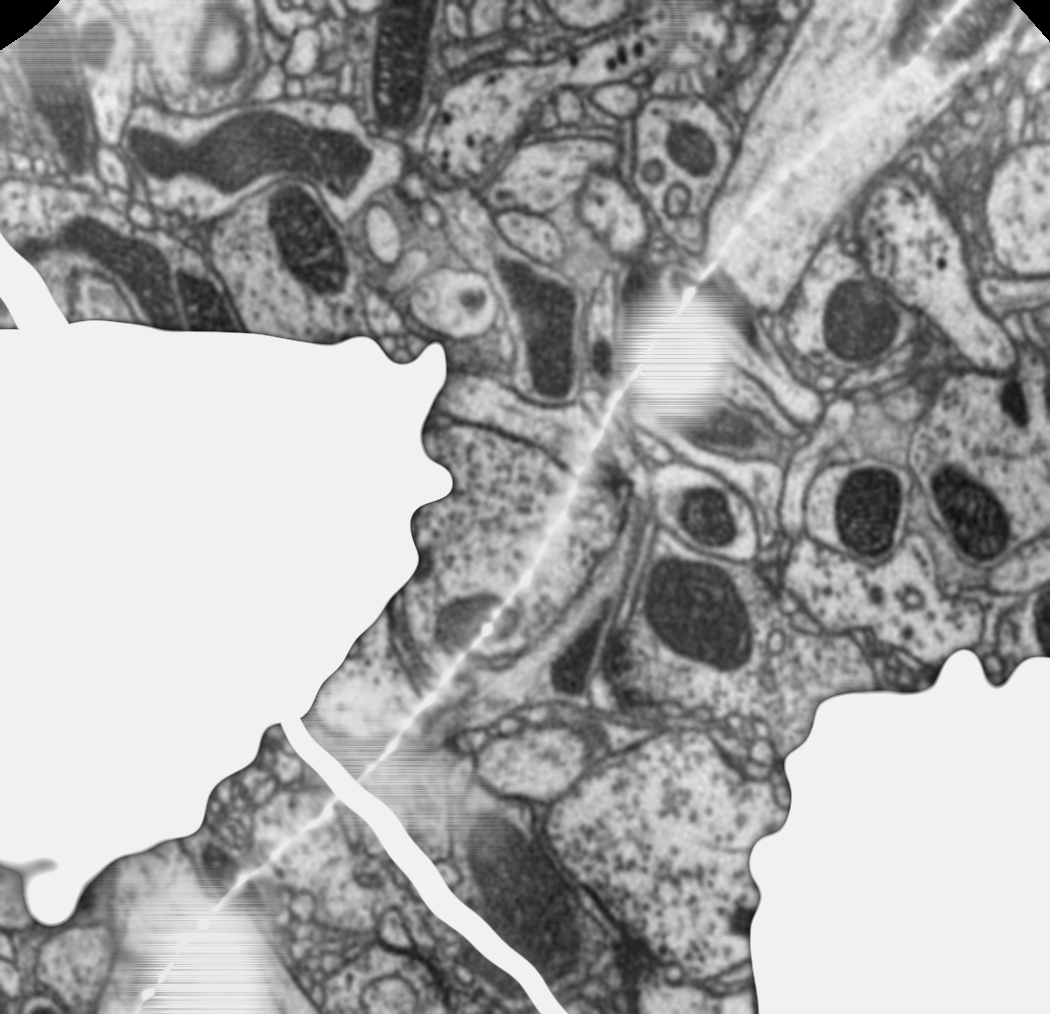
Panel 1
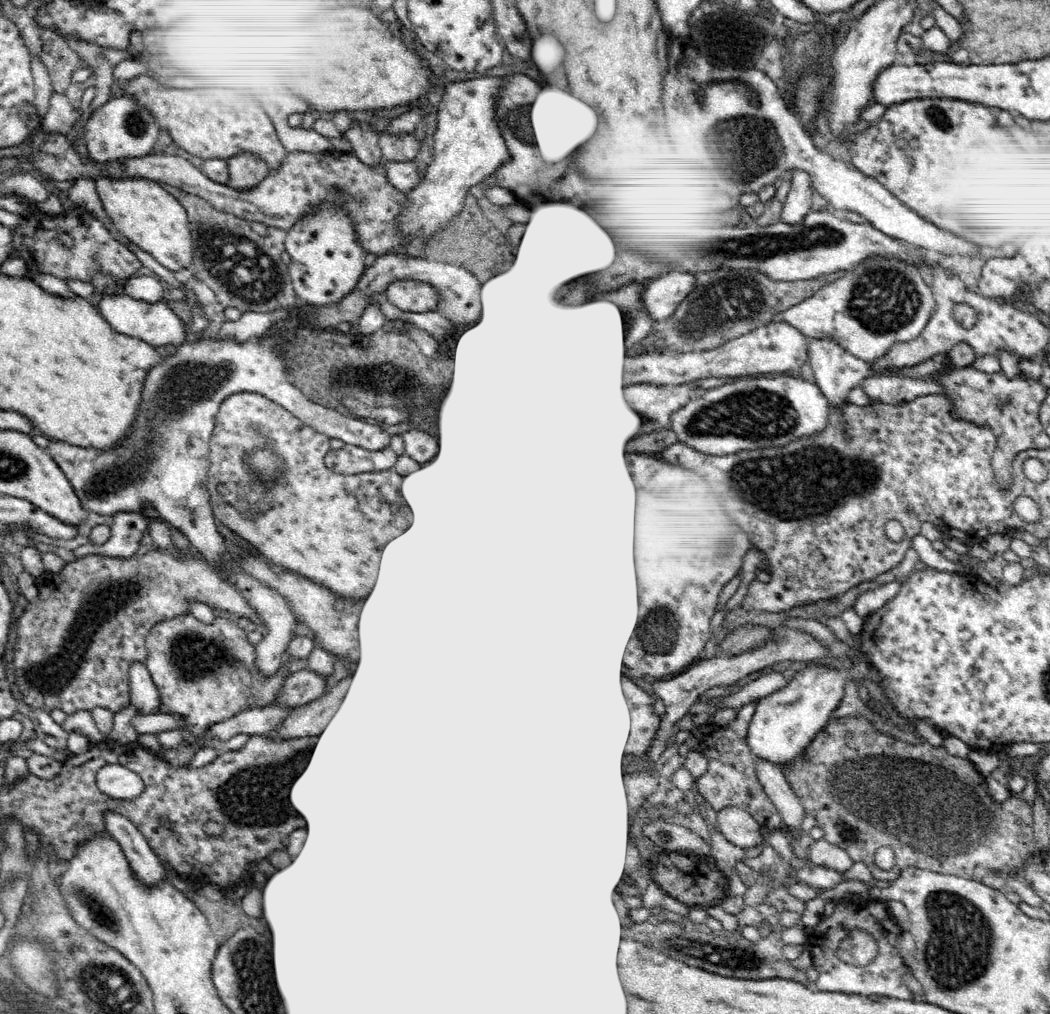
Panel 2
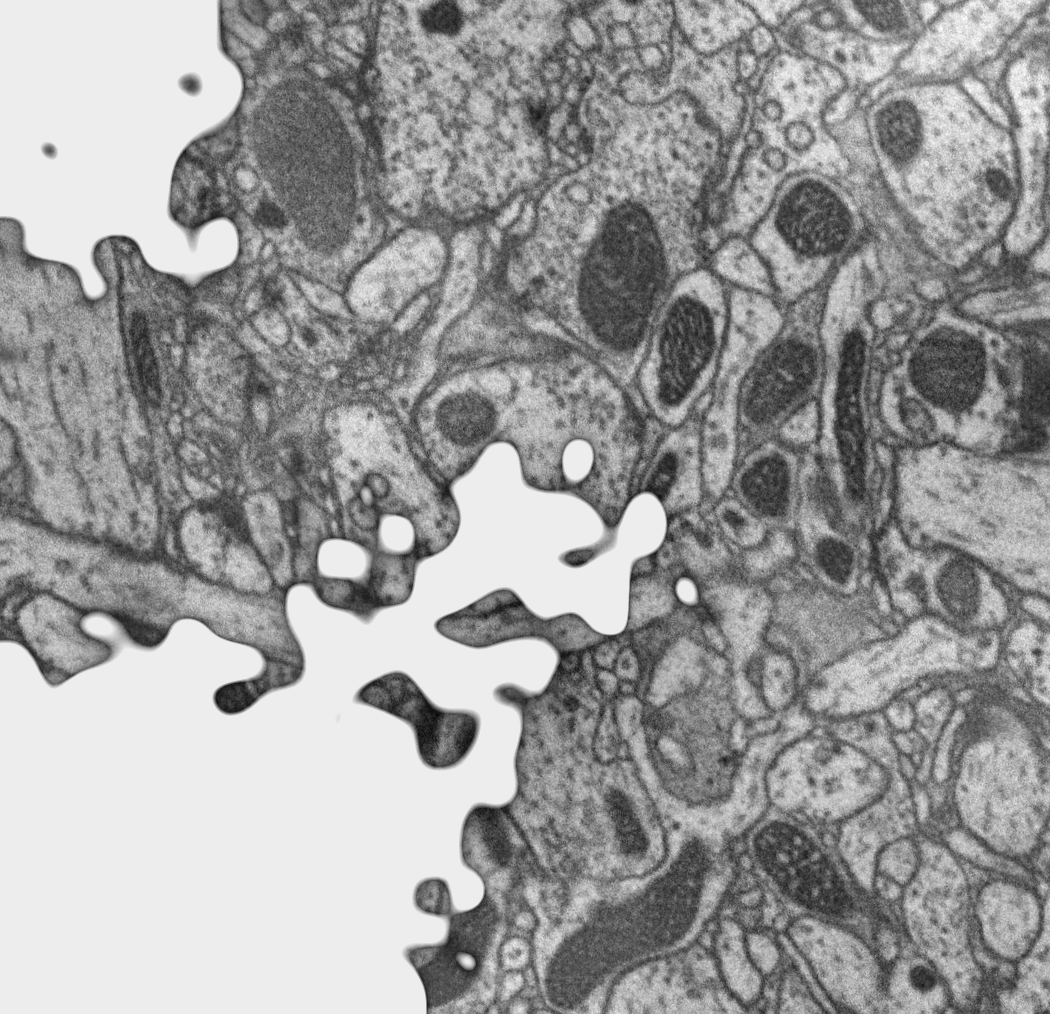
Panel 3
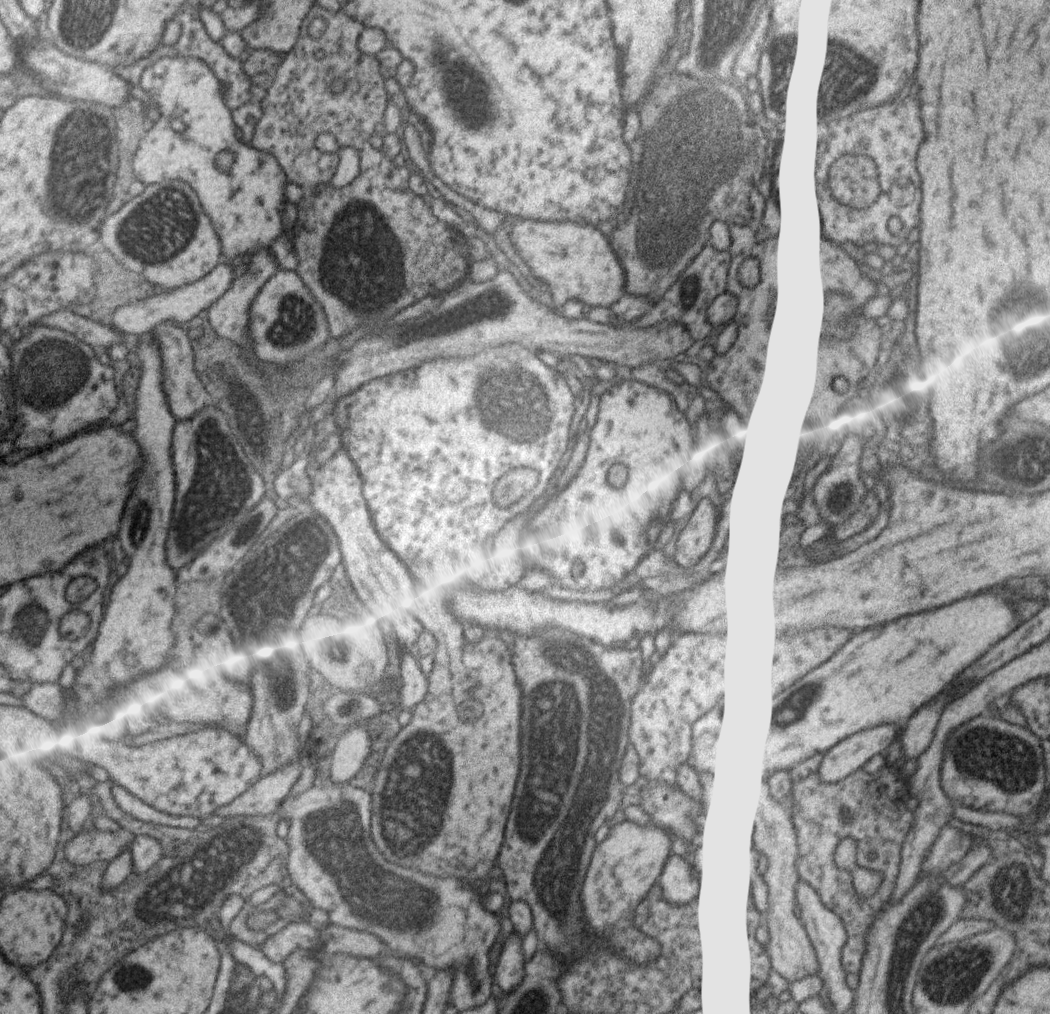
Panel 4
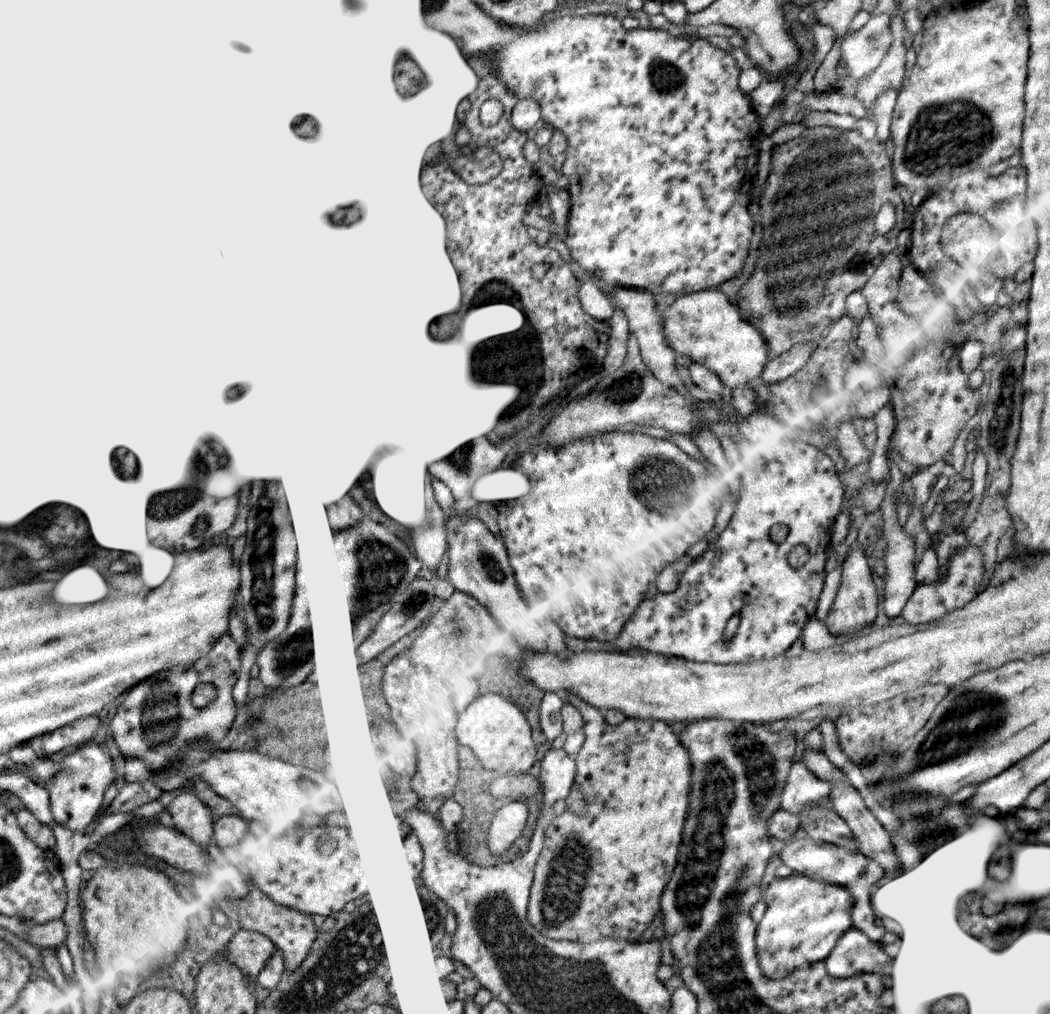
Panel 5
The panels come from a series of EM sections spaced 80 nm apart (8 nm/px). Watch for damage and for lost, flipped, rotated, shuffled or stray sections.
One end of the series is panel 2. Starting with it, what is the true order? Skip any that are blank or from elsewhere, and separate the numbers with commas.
2, 3, 5, 1, 4

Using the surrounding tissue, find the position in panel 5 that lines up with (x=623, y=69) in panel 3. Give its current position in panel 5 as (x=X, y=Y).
(x=493, y=145)

